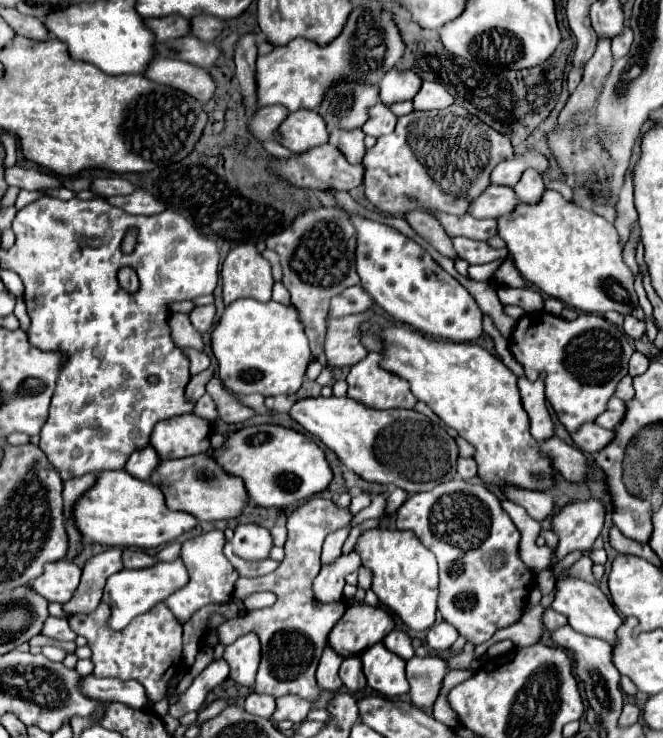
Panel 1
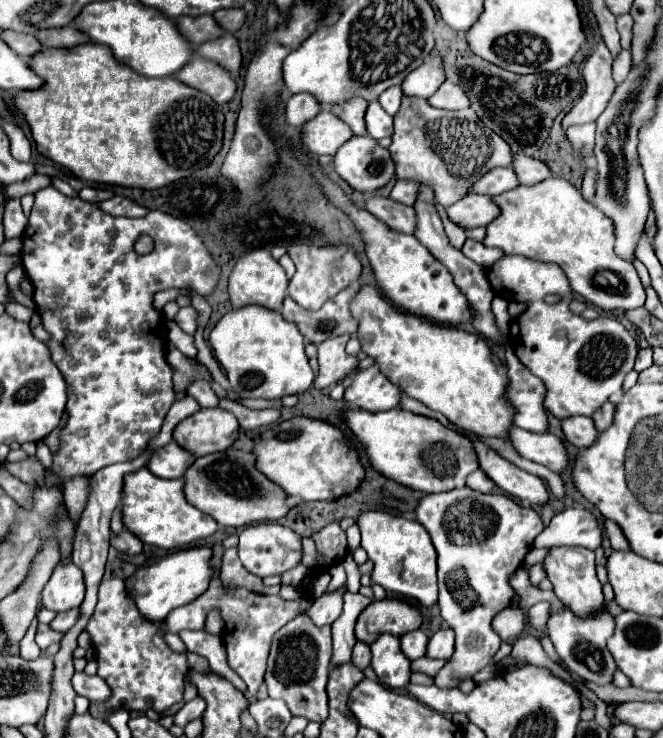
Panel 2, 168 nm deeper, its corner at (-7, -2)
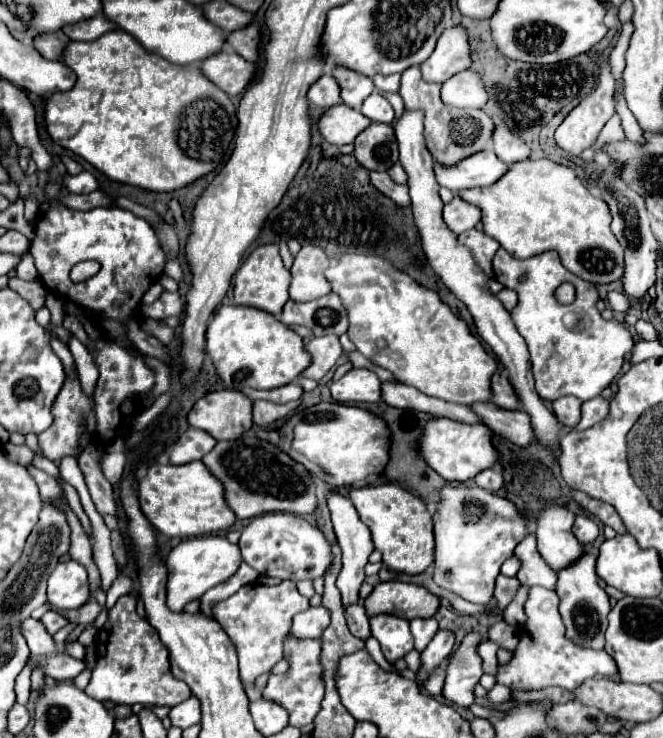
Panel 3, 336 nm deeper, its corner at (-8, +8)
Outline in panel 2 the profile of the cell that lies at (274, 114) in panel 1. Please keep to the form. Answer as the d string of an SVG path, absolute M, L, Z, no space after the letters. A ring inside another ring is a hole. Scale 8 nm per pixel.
M295 94L285 104L285 122L289 126L303 126L319 110L321 110L321 106L317 104L317 100L313 100L313 96L309 96L309 94Z

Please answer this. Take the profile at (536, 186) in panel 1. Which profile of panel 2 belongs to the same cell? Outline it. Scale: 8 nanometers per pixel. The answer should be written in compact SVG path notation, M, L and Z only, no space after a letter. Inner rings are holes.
M517 156L517 160L513 162L513 170L517 172L519 184L523 186L535 186L551 176L549 168L543 162L527 156Z

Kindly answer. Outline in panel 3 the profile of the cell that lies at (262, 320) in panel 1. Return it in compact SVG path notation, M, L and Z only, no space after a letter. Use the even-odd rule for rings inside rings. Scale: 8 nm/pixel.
M222 306L206 330L206 352L216 366L224 388L256 388L272 390L290 384L310 364L302 338L262 310L246 310L244 306Z

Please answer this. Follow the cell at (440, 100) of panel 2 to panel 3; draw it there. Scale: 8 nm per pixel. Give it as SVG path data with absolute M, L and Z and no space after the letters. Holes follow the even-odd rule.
M464 70L444 82L442 102L454 108L484 108L488 102L488 92L480 74L474 70Z

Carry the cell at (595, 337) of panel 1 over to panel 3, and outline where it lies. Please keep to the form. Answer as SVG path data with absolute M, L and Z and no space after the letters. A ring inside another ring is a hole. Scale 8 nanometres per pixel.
M500 248L492 260L492 268L494 268L494 276L498 278L498 282L506 288L514 288L518 292L518 306L510 312L516 330L520 332L520 336L526 340L528 352L530 352L530 362L532 362L532 374L536 380L536 390L538 396L542 396L544 400L554 402L554 398L560 396L576 396L580 400L590 400L596 398L622 370L624 366L624 356L632 350L634 340L632 334L624 328L624 324L620 324L618 320L604 320L598 310L596 310L596 302L598 302L598 290L592 282L586 282L574 274L570 274L562 264L560 258L554 250L542 252L538 256L526 258L526 260L518 260L514 256L510 256L504 248ZM526 274L526 280L520 282L518 278ZM562 282L570 282L576 288L576 300L568 306L560 304L554 296L556 288Z

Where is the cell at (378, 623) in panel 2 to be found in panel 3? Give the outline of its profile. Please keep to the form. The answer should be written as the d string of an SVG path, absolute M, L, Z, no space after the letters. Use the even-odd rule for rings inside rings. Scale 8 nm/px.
M380 582L374 592L364 600L368 616L374 614L396 614L402 618L432 618L440 608L440 598L426 586L412 582Z

